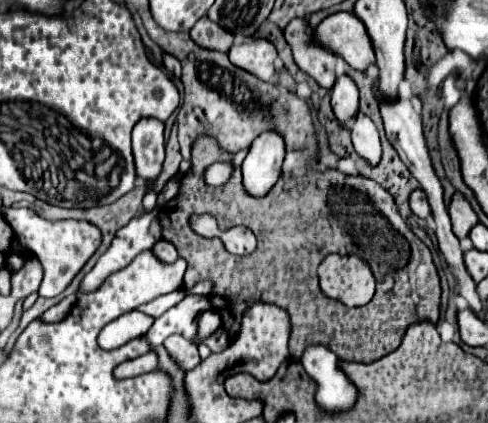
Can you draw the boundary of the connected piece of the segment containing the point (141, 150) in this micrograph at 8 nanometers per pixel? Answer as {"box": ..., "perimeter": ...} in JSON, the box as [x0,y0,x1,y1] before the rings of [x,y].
{"box":[133,117,165,185],"perimeter":[[[147,117],[133,127],[133,157],[137,177],[151,185],[159,177],[165,159],[163,143],[163,123]]]}

